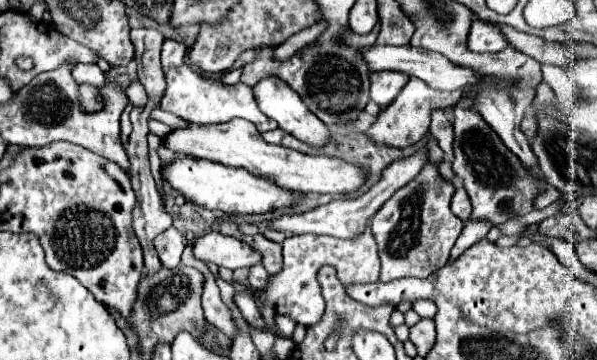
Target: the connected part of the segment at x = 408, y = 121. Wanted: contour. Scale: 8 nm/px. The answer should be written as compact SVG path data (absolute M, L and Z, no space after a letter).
M410 79L406 83L406 87L400 91L400 95L394 99L394 103L390 107L386 107L376 123L366 131L366 137L370 137L370 141L374 141L376 145L386 145L386 147L396 147L396 149L404 149L408 145L414 145L418 143L424 133L428 131L430 127L430 113L432 109L440 107L440 109L446 109L446 107L452 107L456 105L456 101L460 99L462 93L440 93L440 91L432 91L426 83L422 83L420 79Z

